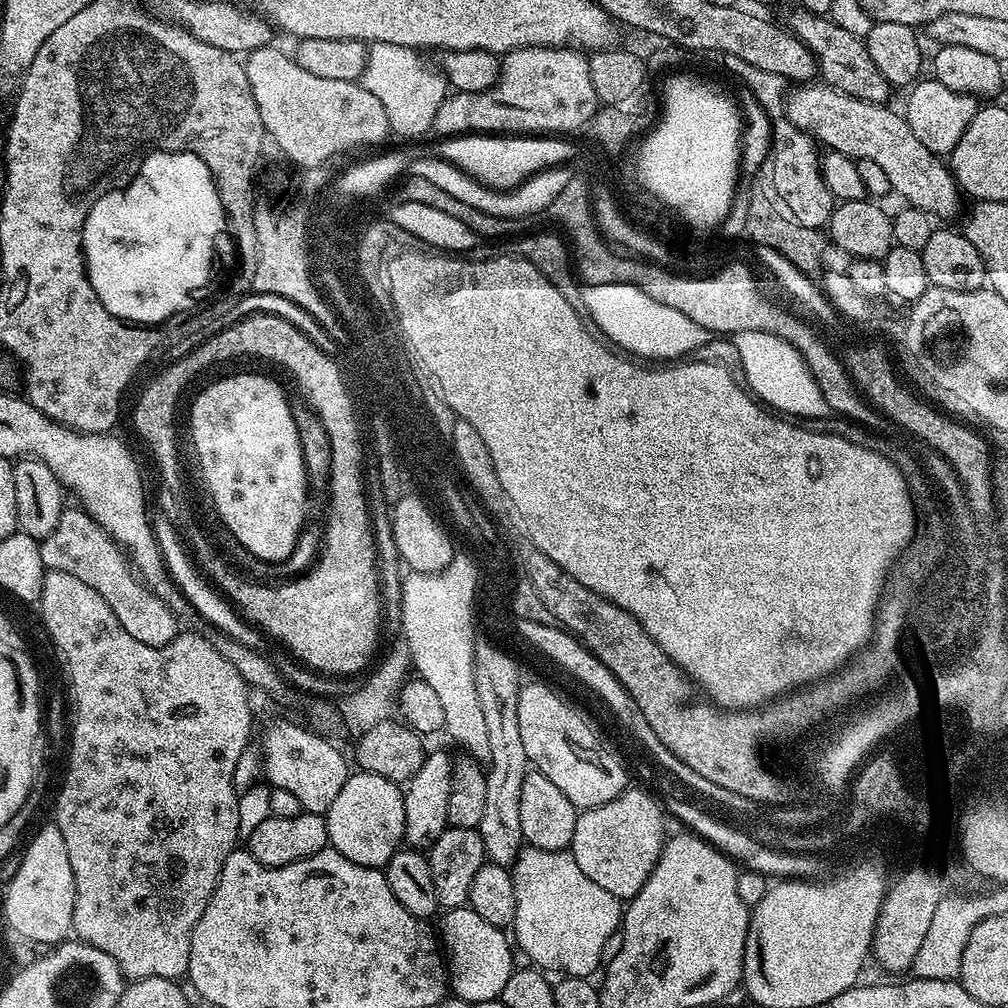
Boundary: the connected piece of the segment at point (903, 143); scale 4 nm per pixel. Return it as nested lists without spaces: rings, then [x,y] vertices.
[[[808,82],[791,89],[786,107],[790,122],[825,149],[841,152],[855,161],[876,163],[886,178],[890,178],[892,192],[900,195],[911,207],[921,208],[933,218],[941,216],[944,222],[959,210],[962,192],[951,167],[918,142],[907,119],[901,113],[899,116],[892,106],[862,102],[823,83]]]

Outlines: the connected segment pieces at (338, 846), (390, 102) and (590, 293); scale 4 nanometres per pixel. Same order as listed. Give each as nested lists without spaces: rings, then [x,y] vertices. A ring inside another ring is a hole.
[[[353,771],[342,790],[338,790],[338,798],[334,798],[326,819],[328,842],[333,850],[358,866],[383,869],[404,839],[406,810],[401,785],[382,778],[382,774]]]
[[[390,42],[372,44],[368,50],[368,61],[364,67],[362,83],[382,107],[386,109],[389,129],[404,138],[420,138],[423,132],[432,132],[434,114],[438,106],[450,95],[450,85],[443,71],[435,63],[423,60],[415,48],[394,46]]]
[[[611,283],[609,285],[583,285],[579,289],[578,300],[586,308],[593,322],[600,328],[615,347],[620,346],[625,353],[652,360],[670,362],[687,356],[688,352],[695,353],[711,341],[714,336],[704,326],[699,326],[692,318],[686,317],[670,306],[663,306],[648,294],[643,294],[636,286],[626,283]]]

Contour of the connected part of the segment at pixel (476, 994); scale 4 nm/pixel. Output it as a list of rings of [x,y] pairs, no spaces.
[[[467,906],[447,909],[443,915],[439,917],[438,932],[442,937],[442,952],[446,957],[448,979],[455,999],[490,1002],[499,998],[502,986],[506,986],[506,978],[510,978],[514,971],[513,945],[510,940],[508,945],[508,940],[504,937],[505,929],[486,922],[486,918],[478,918],[478,914],[474,914],[474,910]]]

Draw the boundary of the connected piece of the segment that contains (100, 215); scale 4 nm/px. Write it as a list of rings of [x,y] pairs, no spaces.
[[[150,152],[139,161],[138,167],[133,175],[132,181],[125,188],[117,188],[114,192],[107,192],[90,210],[90,214],[84,223],[84,263],[90,282],[94,286],[94,294],[114,314],[119,320],[129,321],[137,326],[160,326],[163,320],[171,321],[175,312],[180,312],[183,308],[188,308],[192,304],[192,295],[199,288],[204,288],[208,284],[208,279],[212,276],[212,255],[216,252],[216,239],[220,236],[220,231],[225,231],[226,217],[224,207],[220,201],[220,195],[216,189],[216,180],[210,174],[206,162],[189,152]]]

